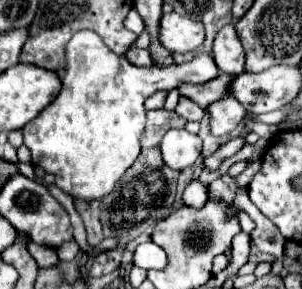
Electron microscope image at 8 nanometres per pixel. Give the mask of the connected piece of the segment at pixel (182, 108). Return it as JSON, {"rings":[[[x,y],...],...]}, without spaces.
{"rings":[[[185,96],[179,98],[179,104],[177,104],[175,112],[177,112],[179,116],[183,116],[185,120],[197,120],[197,122],[199,122],[199,120],[203,118],[203,114],[205,114],[205,110],[201,110],[193,100],[189,100],[189,98],[185,98]]]}

